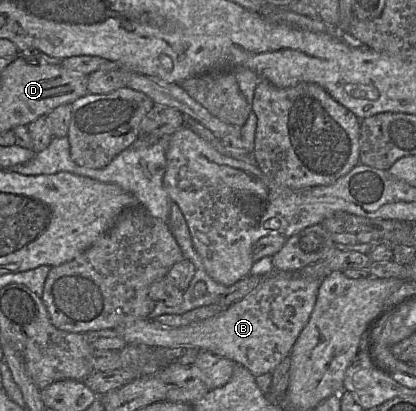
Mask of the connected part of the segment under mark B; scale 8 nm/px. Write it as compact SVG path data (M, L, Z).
M272 273L254 291L210 318L179 328L163 327L150 319L137 319L114 329L128 344L192 346L230 359L259 376L272 373L289 356L312 314L320 283L318 279L292 273Z

